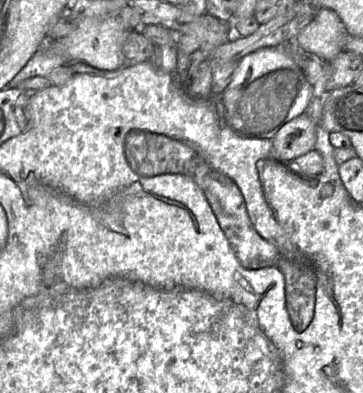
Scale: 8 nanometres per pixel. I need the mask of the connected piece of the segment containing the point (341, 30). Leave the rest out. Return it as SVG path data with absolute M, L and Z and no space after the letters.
M320 8L315 18L300 31L296 42L328 64L344 51L347 34L343 22L334 10Z

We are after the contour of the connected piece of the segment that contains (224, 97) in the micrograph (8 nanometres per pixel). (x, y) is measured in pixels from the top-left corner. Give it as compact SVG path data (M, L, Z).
M276 46L263 47L238 62L220 98L231 129L247 138L271 139L286 123L306 112L313 98L313 85L286 53Z

